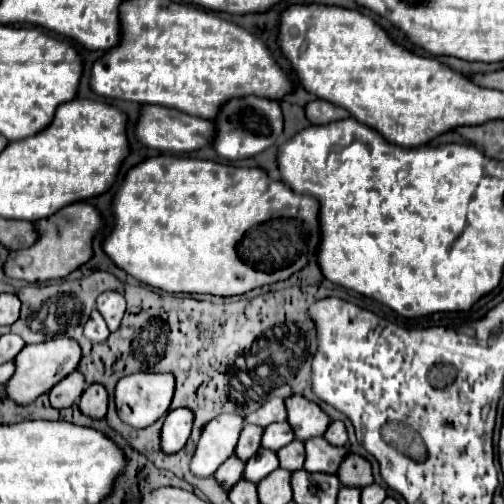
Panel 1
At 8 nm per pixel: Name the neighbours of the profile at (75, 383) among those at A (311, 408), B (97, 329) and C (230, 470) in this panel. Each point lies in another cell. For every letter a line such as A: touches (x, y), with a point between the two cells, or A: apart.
A: apart
B: apart
C: apart

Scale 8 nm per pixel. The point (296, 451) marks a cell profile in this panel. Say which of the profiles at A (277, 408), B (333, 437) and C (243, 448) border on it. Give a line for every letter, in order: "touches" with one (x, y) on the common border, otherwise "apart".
A: apart
B: apart
C: apart

